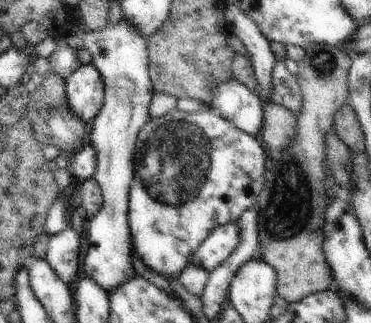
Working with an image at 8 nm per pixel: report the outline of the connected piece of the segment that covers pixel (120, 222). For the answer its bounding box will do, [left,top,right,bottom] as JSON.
[63,20,155,294]

